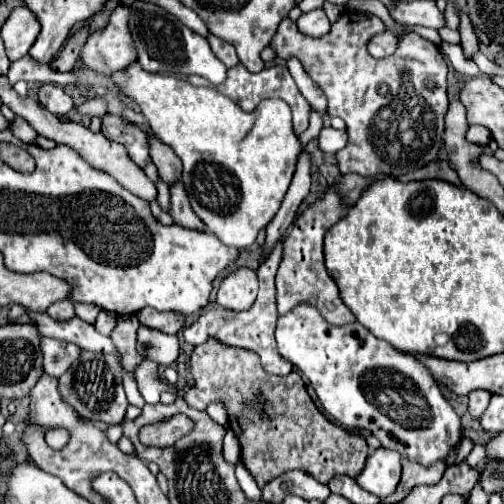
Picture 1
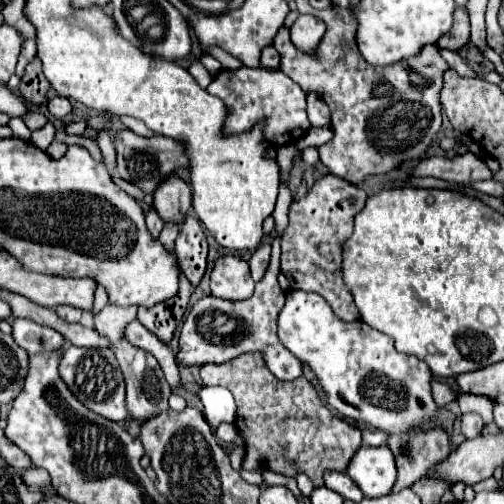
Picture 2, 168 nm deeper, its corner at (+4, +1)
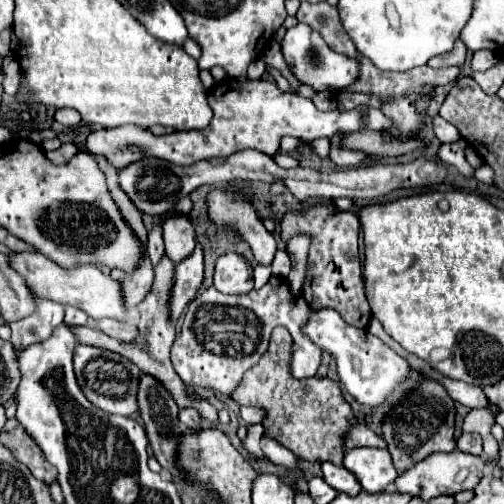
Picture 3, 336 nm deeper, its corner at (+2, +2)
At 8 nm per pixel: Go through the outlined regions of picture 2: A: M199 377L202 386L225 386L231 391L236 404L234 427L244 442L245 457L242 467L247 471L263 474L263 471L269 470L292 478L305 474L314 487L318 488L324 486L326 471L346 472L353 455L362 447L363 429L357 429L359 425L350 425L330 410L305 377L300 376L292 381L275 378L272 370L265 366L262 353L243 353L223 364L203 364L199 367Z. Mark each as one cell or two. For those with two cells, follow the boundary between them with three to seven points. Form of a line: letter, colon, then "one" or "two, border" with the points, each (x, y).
A: one

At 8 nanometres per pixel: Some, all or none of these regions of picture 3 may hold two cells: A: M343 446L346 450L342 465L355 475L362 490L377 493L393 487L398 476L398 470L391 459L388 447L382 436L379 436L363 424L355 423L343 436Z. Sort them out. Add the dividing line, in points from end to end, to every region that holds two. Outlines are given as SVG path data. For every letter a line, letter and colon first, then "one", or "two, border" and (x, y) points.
A: two, border (387, 449), (360, 446), (346, 451)

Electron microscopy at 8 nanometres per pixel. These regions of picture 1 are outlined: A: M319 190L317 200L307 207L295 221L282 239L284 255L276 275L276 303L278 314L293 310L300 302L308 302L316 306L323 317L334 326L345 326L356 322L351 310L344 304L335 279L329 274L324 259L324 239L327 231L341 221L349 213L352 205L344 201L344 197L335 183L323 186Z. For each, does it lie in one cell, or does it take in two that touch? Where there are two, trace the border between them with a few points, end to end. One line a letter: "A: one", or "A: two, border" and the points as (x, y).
A: one

